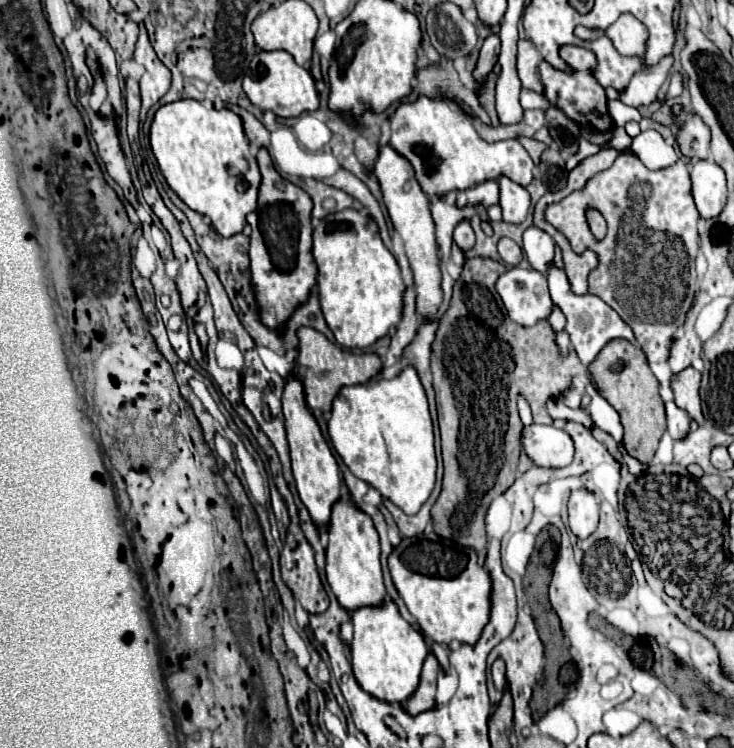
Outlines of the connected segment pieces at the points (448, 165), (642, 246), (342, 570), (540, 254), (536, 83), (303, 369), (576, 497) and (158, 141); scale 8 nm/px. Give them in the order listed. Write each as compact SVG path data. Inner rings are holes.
M421 95L413 103L401 103L389 123L391 147L413 165L415 179L429 197L445 197L451 191L469 189L483 181L497 181L499 177L509 177L523 187L533 179L533 161L517 139L497 143L483 141L473 126L472 118L443 99L429 99ZM419 145L431 149L433 157L429 159L429 165L439 159L437 169L425 169L425 157L419 153Z
M631 151L621 153L609 169L593 175L583 189L573 191L559 203L549 205L545 211L545 219L555 229L563 231L563 235L567 235L577 255L581 255L585 249L593 249L599 255L599 267L589 273L589 293L601 297L621 315L621 319L627 325L631 325L639 347L647 355L647 361L653 363L650 364L652 372L660 383L669 382L669 377L672 377L671 368L667 362L659 363L659 361L669 359L673 335L685 323L685 315L697 291L695 259L699 251L699 243L697 243L699 211L693 203L691 179L685 163L677 161L667 169L651 171ZM589 205L593 205L593 209L597 209L607 221L607 235L603 239L595 239L589 233L589 223L585 217Z
M339 501L333 507L329 525L327 547L327 581L335 593L339 605L345 611L357 611L361 607L381 607L385 599L385 585L379 563L379 535L373 521L357 509L353 501Z
M535 225L523 233L523 251L533 269L547 273L547 263L553 259L553 249L555 241Z
M519 39L519 55L517 55L517 71L523 87L543 93L543 83L539 77L539 63L541 53L537 51L535 43L529 39Z
M299 327L297 337L299 337L299 355L297 355L297 361L293 367L293 375L301 381L303 393L305 393L305 403L311 409L321 409L323 413L329 413L331 403L341 387L367 383L381 369L379 355L345 351L339 345L331 343L323 333L319 333L311 327Z
M585 487L573 491L571 499L569 499L571 531L577 537L585 539L597 529L597 521L599 521L599 503L597 503L595 493L587 491Z
M181 99L175 103L163 105L153 119L151 125L151 149L157 157L157 163L169 183L169 187L197 213L207 215L223 237L233 237L243 231L247 225L247 213L257 209L257 193L261 183L261 173L257 167L255 157L249 153L249 141L243 137L243 123L241 119L223 109L223 115L215 115L215 109L203 107L195 99Z

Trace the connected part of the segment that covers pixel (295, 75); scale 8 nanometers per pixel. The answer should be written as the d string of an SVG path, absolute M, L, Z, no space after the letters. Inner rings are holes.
M259 51L251 63L249 75L243 78L243 90L261 111L273 111L277 117L297 117L303 111L319 107L315 81L307 69L297 65L287 51Z

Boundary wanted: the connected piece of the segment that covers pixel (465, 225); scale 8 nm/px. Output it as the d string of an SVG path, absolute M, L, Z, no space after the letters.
M463 221L459 223L459 227L455 229L455 243L459 245L459 249L465 253L469 249L473 249L473 243L475 243L475 233L469 225L469 221Z

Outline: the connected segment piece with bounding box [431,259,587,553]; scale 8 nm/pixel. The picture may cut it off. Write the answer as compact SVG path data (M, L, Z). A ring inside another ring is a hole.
M469 259L465 263L463 281L457 283L461 291L453 291L451 307L439 319L437 337L431 353L431 371L433 371L433 387L437 393L437 413L439 413L439 429L441 429L441 447L443 447L443 489L439 499L431 509L433 529L439 537L457 541L463 547L475 549L477 553L485 549L485 513L495 497L493 487L495 481L503 481L503 491L511 487L517 477L517 461L521 451L521 429L523 423L517 413L517 393L523 393L531 407L539 407L539 423L551 425L553 419L547 413L545 403L549 399L561 397L569 387L571 379L585 369L575 351L569 355L561 355L555 331L547 319L543 323L525 327L513 323L507 317L503 301L495 289L495 283L501 273L505 273L505 265L491 259Z

